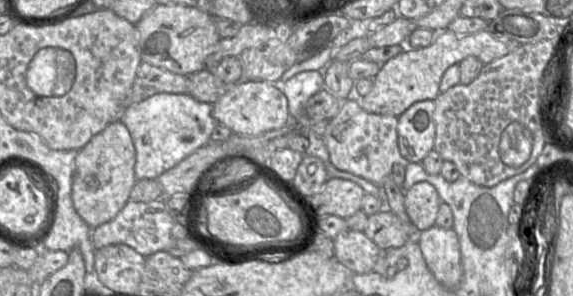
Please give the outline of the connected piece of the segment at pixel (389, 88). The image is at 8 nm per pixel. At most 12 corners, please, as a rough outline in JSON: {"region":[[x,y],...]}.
{"region":[[447,28],[427,47],[381,65],[366,112],[398,117],[434,101],[444,72],[468,56],[488,64],[522,44]]}

